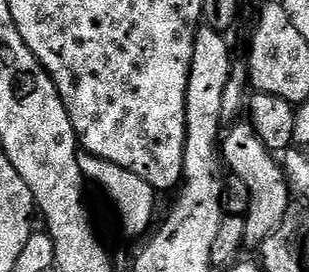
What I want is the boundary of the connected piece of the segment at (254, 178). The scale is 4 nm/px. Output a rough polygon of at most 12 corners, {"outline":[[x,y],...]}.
{"outline":[[248,122],[220,137],[249,191],[244,243],[259,246],[290,211],[278,157]]}

